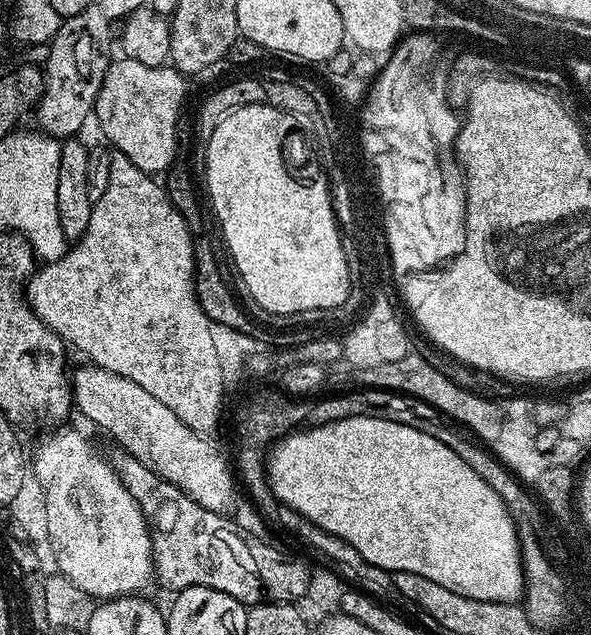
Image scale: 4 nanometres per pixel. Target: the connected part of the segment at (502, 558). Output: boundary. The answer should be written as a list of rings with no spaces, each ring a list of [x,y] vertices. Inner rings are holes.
[[[365,415],[349,416],[333,423],[308,425],[306,428],[299,428],[284,435],[271,446],[266,455],[266,468],[268,483],[279,503],[295,510],[301,517],[307,518],[316,528],[353,544],[353,548],[357,548],[357,552],[361,552],[361,556],[365,556],[369,564],[388,572],[416,573],[418,576],[433,580],[442,588],[460,593],[461,596],[471,597],[473,600],[518,603],[524,597],[523,561],[520,558],[517,523],[507,511],[499,491],[492,483],[481,480],[481,476],[469,468],[465,457],[457,456],[453,448],[441,444],[441,440],[433,440],[433,436],[421,432],[417,427],[394,423],[392,419],[370,418]]]

